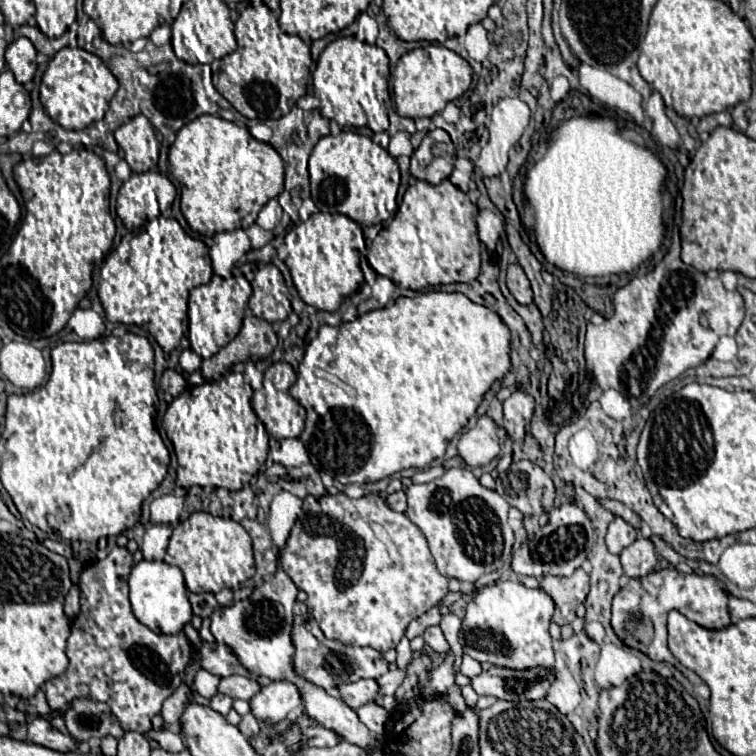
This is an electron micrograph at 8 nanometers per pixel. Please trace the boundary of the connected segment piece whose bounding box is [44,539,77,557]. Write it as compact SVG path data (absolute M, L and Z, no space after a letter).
M46 539L46 541L44 541L44 545L46 545L46 548L50 549L50 551L54 551L65 557L77 555L77 552L73 552L70 546L63 544L62 542L55 542L53 540Z

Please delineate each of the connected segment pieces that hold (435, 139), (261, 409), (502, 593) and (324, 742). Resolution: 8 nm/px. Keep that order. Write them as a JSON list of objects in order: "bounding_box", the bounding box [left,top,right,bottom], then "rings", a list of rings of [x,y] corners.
[{"bounding_box":[410,129,456,185],"rings":[[[434,129],[422,139],[420,147],[410,157],[410,173],[416,179],[438,185],[450,177],[454,169],[454,153],[456,151],[448,133],[442,129]]]},{"bounding_box":[251,361,306,439],"rings":[[[276,361],[272,363],[266,371],[264,371],[263,387],[254,391],[251,404],[258,419],[264,423],[266,431],[276,437],[276,439],[286,439],[286,437],[298,437],[304,429],[304,419],[306,419],[306,411],[300,403],[296,403],[292,399],[292,395],[288,393],[290,383],[296,381],[294,369],[290,367],[290,363],[286,361]]]},{"bounding_box":[460,581,554,671],"rings":[[[496,581],[482,587],[466,605],[460,645],[466,655],[480,663],[526,671],[532,667],[554,667],[554,641],[548,633],[554,601],[542,589],[528,589],[516,581]]]},{"bounding_box":[304,725,344,747],"rings":[[[322,725],[308,727],[304,733],[306,733],[306,737],[308,737],[308,747],[334,747],[334,745],[338,745],[340,741],[344,741],[336,731],[326,729],[326,727],[322,727]]]}]

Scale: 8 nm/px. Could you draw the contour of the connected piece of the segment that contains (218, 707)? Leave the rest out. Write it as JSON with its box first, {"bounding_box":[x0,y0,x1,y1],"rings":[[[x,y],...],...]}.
{"bounding_box":[210,695,232,715],"rings":[[[214,695],[212,699],[210,699],[210,707],[216,711],[216,713],[220,713],[220,715],[228,715],[228,711],[232,709],[232,699],[230,697],[226,697],[226,695]]]}

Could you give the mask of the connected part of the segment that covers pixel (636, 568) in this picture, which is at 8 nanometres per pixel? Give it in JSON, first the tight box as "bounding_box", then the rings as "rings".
{"bounding_box":[620,537,658,577],"rings":[[[638,537],[632,545],[628,545],[622,553],[620,553],[620,561],[624,567],[624,573],[628,577],[644,577],[648,573],[652,573],[658,565],[658,555],[656,555],[656,547],[650,539]]]}

